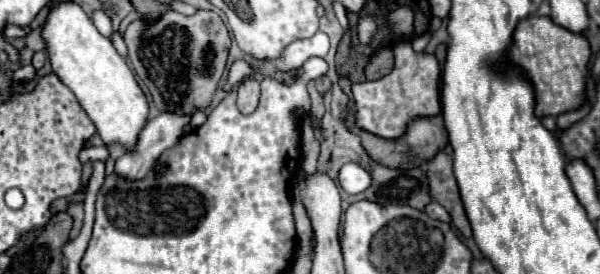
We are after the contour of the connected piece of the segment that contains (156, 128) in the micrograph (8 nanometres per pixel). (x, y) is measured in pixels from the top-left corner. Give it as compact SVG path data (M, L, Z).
M163 111L161 115L151 119L141 131L137 147L115 161L115 173L129 181L145 179L161 153L181 139L183 127L189 123L189 117L191 115Z

